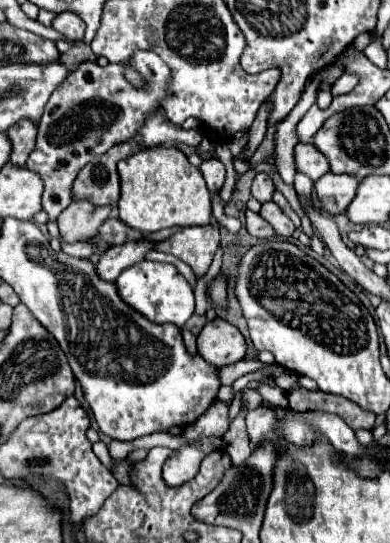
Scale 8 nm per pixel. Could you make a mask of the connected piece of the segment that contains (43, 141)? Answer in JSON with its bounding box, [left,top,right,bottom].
[27,51,171,219]

